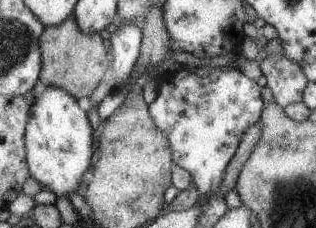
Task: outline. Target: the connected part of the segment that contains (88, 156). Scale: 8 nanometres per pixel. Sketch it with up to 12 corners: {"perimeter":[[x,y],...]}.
{"perimeter":[[38,86],[27,170],[66,196],[89,175],[93,131],[76,98]]}

